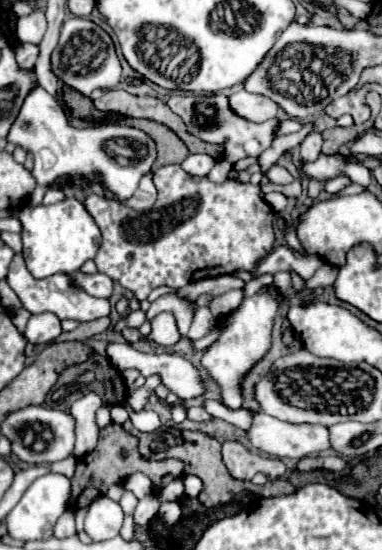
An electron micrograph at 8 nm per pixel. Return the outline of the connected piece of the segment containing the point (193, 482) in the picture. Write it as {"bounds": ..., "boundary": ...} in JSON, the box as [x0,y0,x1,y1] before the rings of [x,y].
{"bounds":[183,476,203,498],"boundary":[[[183,476],[183,484],[185,484],[187,498],[197,498],[199,492],[203,490],[203,482],[199,476]]]}

